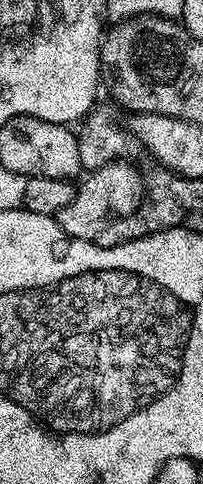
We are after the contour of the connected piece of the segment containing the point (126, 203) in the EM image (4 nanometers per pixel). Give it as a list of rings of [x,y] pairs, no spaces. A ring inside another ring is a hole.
[[[125,162],[104,164],[93,168],[79,181],[70,206],[66,206],[55,217],[74,240],[95,240],[96,235],[119,216],[128,216],[144,198],[144,177],[141,169]],[[84,180],[84,181],[83,181]]]

